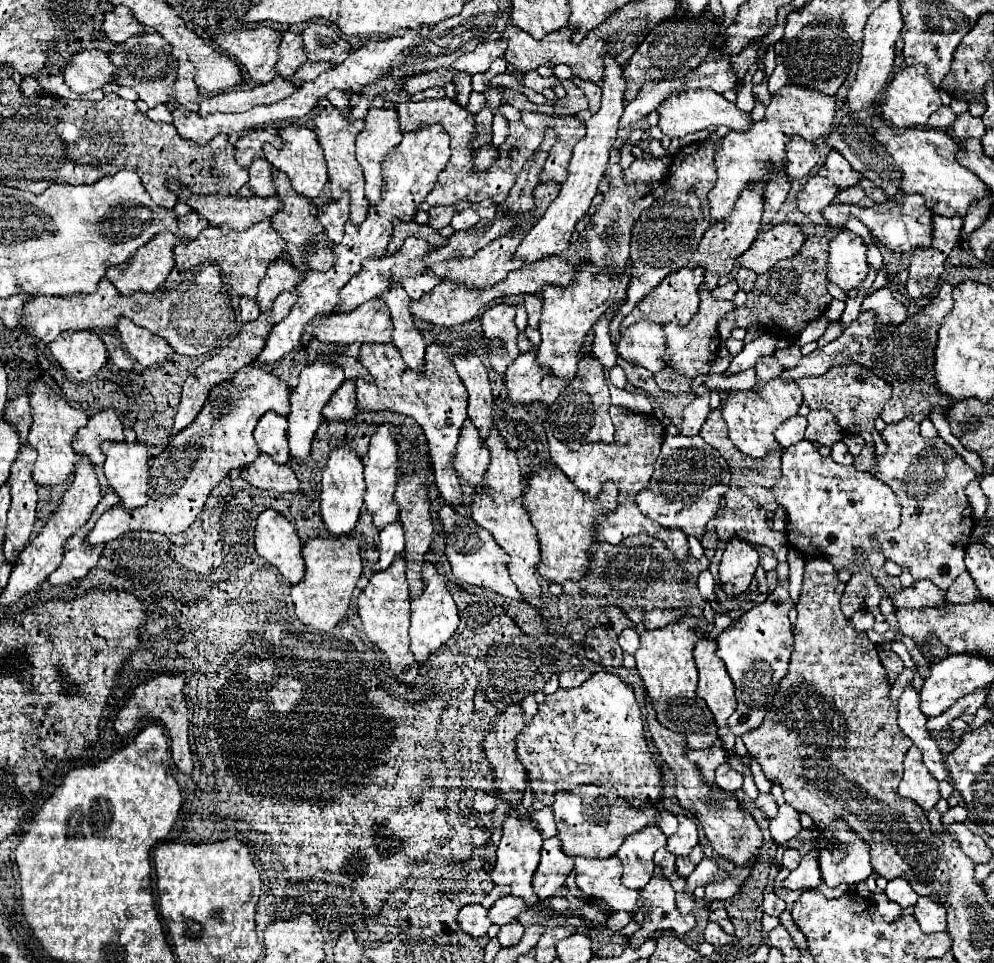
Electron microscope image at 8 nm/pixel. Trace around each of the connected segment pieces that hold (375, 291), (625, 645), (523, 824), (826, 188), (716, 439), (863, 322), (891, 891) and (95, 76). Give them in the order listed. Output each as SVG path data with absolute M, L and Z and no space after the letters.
M408 238L396 254L386 256L386 258L382 258L382 260L370 260L370 262L366 262L366 266L362 266L362 270L358 272L358 276L352 278L352 280L342 288L342 294L340 294L342 304L338 306L336 312L338 312L338 314L340 314L340 312L350 312L350 310L354 310L356 306L360 306L360 304L364 304L364 302L376 298L376 296L384 294L384 292L388 290L390 282L400 282L412 300L420 300L424 294L430 294L432 288L442 282L442 278L438 278L438 276L426 266L426 262L424 262L424 256L430 254L432 250L436 250L436 248L430 246L428 242L424 242L424 240L420 240L420 238Z
M634 628L622 630L622 634L618 636L618 642L620 642L622 650L628 652L628 654L634 654L638 650L638 646L640 646L640 640L638 640L638 634L636 634Z
M508 816L506 822L504 822L502 840L498 844L498 860L496 860L496 866L494 866L492 874L490 874L494 884L510 886L510 894L520 896L526 902L526 906L530 910L534 910L534 912L544 912L546 910L546 906L538 900L538 896L532 890L532 876L534 876L536 866L540 862L540 848L542 848L540 832L528 820Z
M812 176L806 180L806 184L802 186L802 190L796 196L798 210L806 214L814 224L822 224L820 212L834 200L836 194L838 194L838 188L830 186L826 178Z
M714 410L702 430L700 430L700 436L714 448L722 454L722 458L726 458L728 466L730 466L730 474L732 474L732 480L730 480L730 490L726 494L726 498L722 498L722 506L718 510L718 514L714 516L714 526L716 526L716 534L722 542L728 542L730 538L742 538L750 544L766 544L770 546L772 550L780 544L786 544L786 536L782 532L776 532L776 530L770 530L766 526L766 512L774 512L776 510L776 500L774 500L774 494L772 494L772 488L774 484L778 482L780 474L782 474L782 468L780 468L780 454L782 450L774 450L774 454L768 454L766 458L760 458L760 460L754 460L742 452L738 452L738 448L732 446L732 440L728 438L728 432L726 432L726 422L720 414L720 410Z
M944 282L940 286L938 296L930 300L926 308L922 308L918 314L908 316L902 324L880 328L876 324L876 314L860 312L858 318L842 330L842 336L834 342L826 344L824 348L816 348L812 354L804 356L794 370L786 370L780 380L794 382L804 376L822 376L830 366L854 362L870 372L878 374L878 378L886 380L892 386L892 398L886 402L882 410L882 420L886 424L900 422L902 418L914 418L918 424L924 418L930 418L930 414L940 408L942 414L948 414L948 408L952 408L952 398L946 398L946 394L938 388L934 378L934 352L938 342L938 330L942 318L952 310L952 286Z
M896 878L896 880L890 880L890 882L888 882L886 896L888 896L890 900L894 900L896 904L900 904L902 908L914 906L914 902L918 900L918 894L914 894L912 886L910 886L906 880L902 880L902 878Z
M84 50L70 58L64 70L64 80L72 92L92 92L104 84L112 84L118 68L100 50Z

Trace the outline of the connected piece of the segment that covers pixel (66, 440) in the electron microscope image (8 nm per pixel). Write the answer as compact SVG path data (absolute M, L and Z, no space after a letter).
M36 380L30 386L30 406L32 406L32 426L28 434L28 444L38 450L38 460L34 466L34 480L40 486L56 486L62 484L68 474L74 470L74 452L72 452L72 438L78 428L86 426L88 416L82 410L68 406L62 396L58 396L48 384Z

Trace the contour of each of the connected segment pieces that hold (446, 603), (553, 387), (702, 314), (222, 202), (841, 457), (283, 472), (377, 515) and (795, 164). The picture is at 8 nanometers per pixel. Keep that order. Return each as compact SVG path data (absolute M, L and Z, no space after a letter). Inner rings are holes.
M425 562L422 567L424 592L412 600L412 618L410 618L410 652L418 662L426 662L428 656L446 644L458 628L458 608L446 588L444 578L438 574L432 562Z
M534 350L520 354L506 370L506 388L512 402L528 404L540 400L550 406L560 394L556 390L564 390L566 384L569 381L554 376L550 370L536 364Z
M709 291L701 292L700 299L698 314L694 314L694 318L686 326L678 326L676 322L664 324L664 338L666 338L664 362L668 368L672 368L674 372L678 372L680 376L686 376L686 378L704 376L710 370L712 362L716 360L716 356L720 352L718 320L734 308L734 304L730 300L718 300Z
M170 178L166 182L168 190L176 194L176 198L180 202L186 202L194 212L198 212L200 216L204 216L210 226L216 226L222 230L222 234L230 234L230 232L244 232L250 226L262 222L264 218L272 218L274 214L278 214L282 210L282 200L278 196L270 196L270 198L260 198L260 196L252 196L252 198L242 198L242 196L220 196L220 194L192 194L186 186L182 186L180 182L174 182L174 178ZM198 204L208 204L208 216L206 212L202 212L202 208L198 208Z
M836 442L836 444L832 446L832 460L846 466L846 464L852 464L852 462L854 462L854 456L846 450L844 442Z
M260 454L250 466L244 466L240 478L256 488L272 492L296 492L300 482L288 464L276 464L268 454Z
M382 424L378 432L370 440L370 450L364 458L364 478L366 478L366 508L374 516L374 526L382 530L390 522L398 520L398 506L394 502L394 492L396 492L396 474L398 474L398 442L396 442L396 430L392 424Z
M790 138L790 142L786 144L786 160L784 160L784 168L786 174L790 178L802 180L810 174L810 170L816 166L818 162L818 150L812 142L806 142L804 138Z

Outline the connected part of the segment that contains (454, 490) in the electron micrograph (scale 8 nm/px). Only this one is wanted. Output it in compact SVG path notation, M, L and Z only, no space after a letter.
M454 340L450 346L442 344L430 344L426 348L424 356L424 366L422 374L416 370L410 370L398 348L390 342L386 344L362 344L358 360L362 366L368 368L370 376L374 378L372 382L366 382L362 378L356 378L356 394L358 394L358 412L380 412L380 410L390 410L398 412L404 416L412 416L424 430L430 446L430 456L432 456L432 466L434 466L434 480L438 486L438 494L444 500L444 504L456 508L462 506L462 490L460 490L460 480L458 474L452 466L454 460L454 450L456 442L460 438L460 428L456 420L456 408L466 412L466 388L462 386L462 380L458 378L450 358L454 354L470 350L472 340Z

